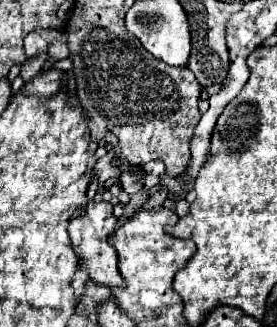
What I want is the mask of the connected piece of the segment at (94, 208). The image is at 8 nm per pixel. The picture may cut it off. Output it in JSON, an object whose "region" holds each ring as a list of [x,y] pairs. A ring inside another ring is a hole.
{"region":[[[90,201],[86,205],[86,213],[74,217],[68,225],[72,247],[78,255],[78,267],[82,267],[94,283],[104,285],[104,287],[122,287],[124,285],[124,279],[118,271],[116,249],[110,243],[110,235],[114,233],[114,227],[116,227],[116,217],[112,215],[112,205],[108,205],[104,201],[100,201],[100,203]]]}

